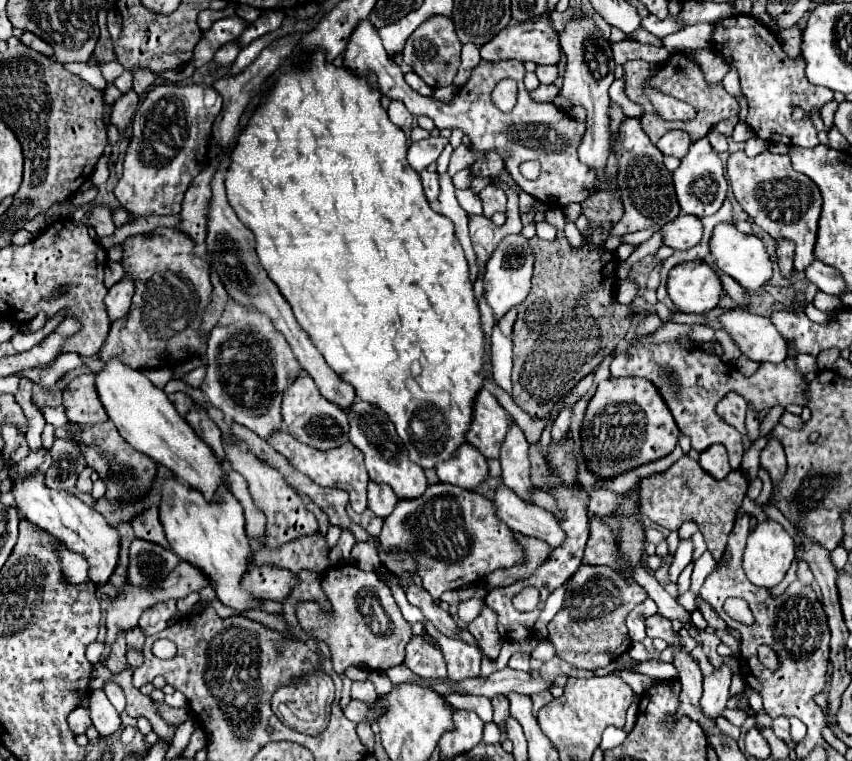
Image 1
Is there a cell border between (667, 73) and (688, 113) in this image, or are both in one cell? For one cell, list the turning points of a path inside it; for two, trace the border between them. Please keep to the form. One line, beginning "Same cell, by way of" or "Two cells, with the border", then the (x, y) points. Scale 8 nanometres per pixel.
Two cells, with the border (657, 112), (660, 118), (669, 121), (690, 121), (696, 115), (695, 110), (688, 103), (680, 99), (675, 99), (657, 90), (647, 89), (646, 91)

